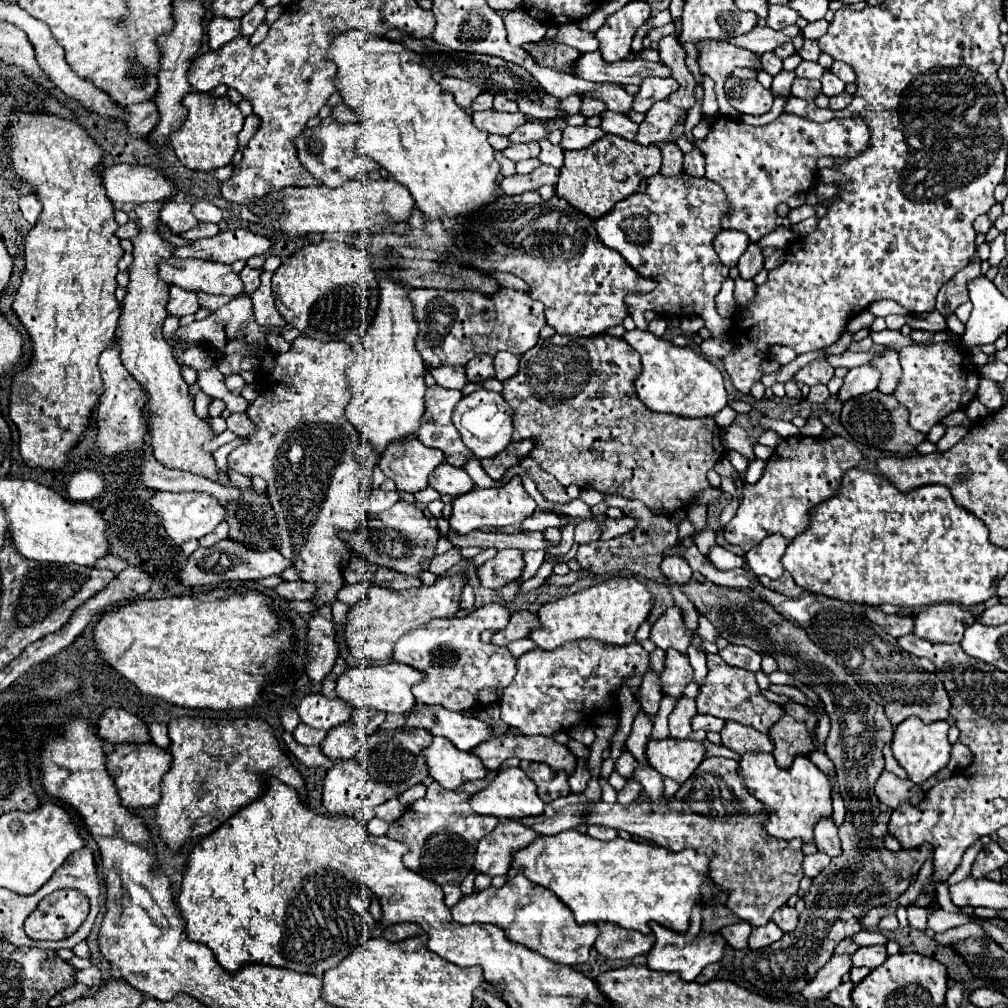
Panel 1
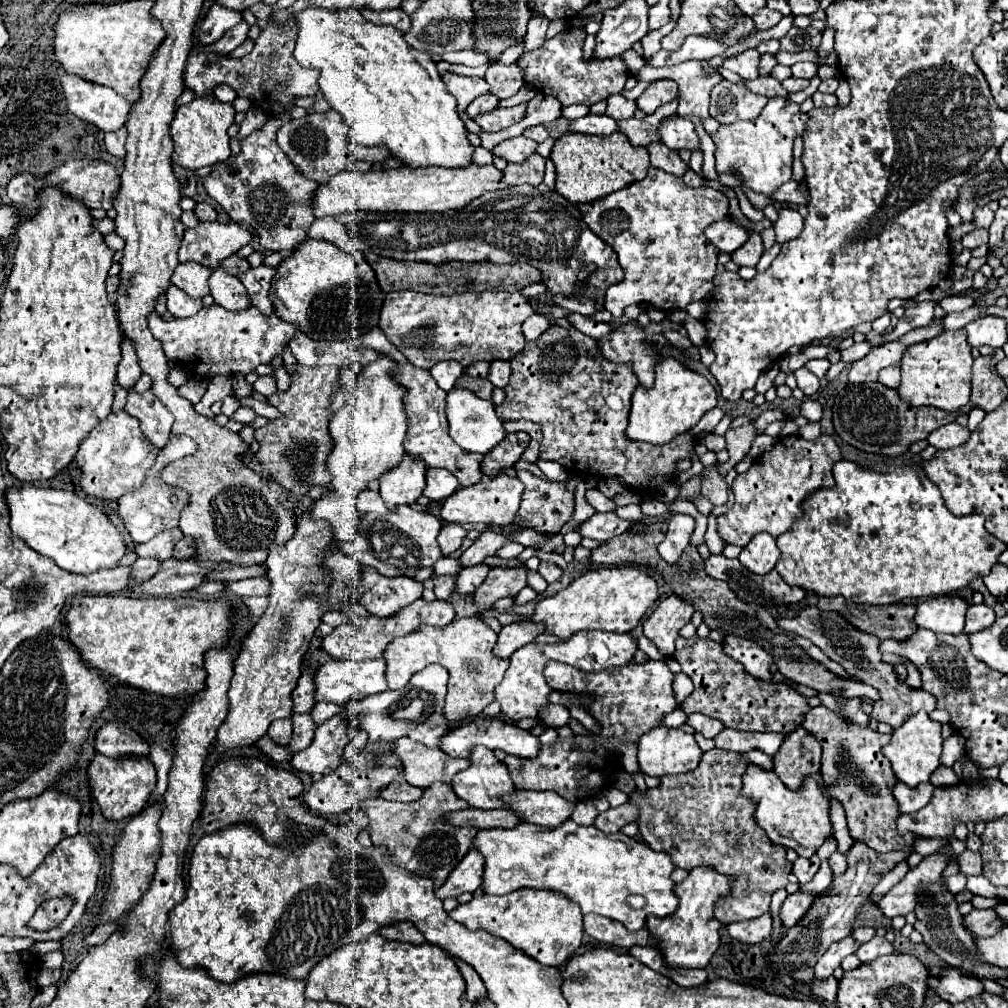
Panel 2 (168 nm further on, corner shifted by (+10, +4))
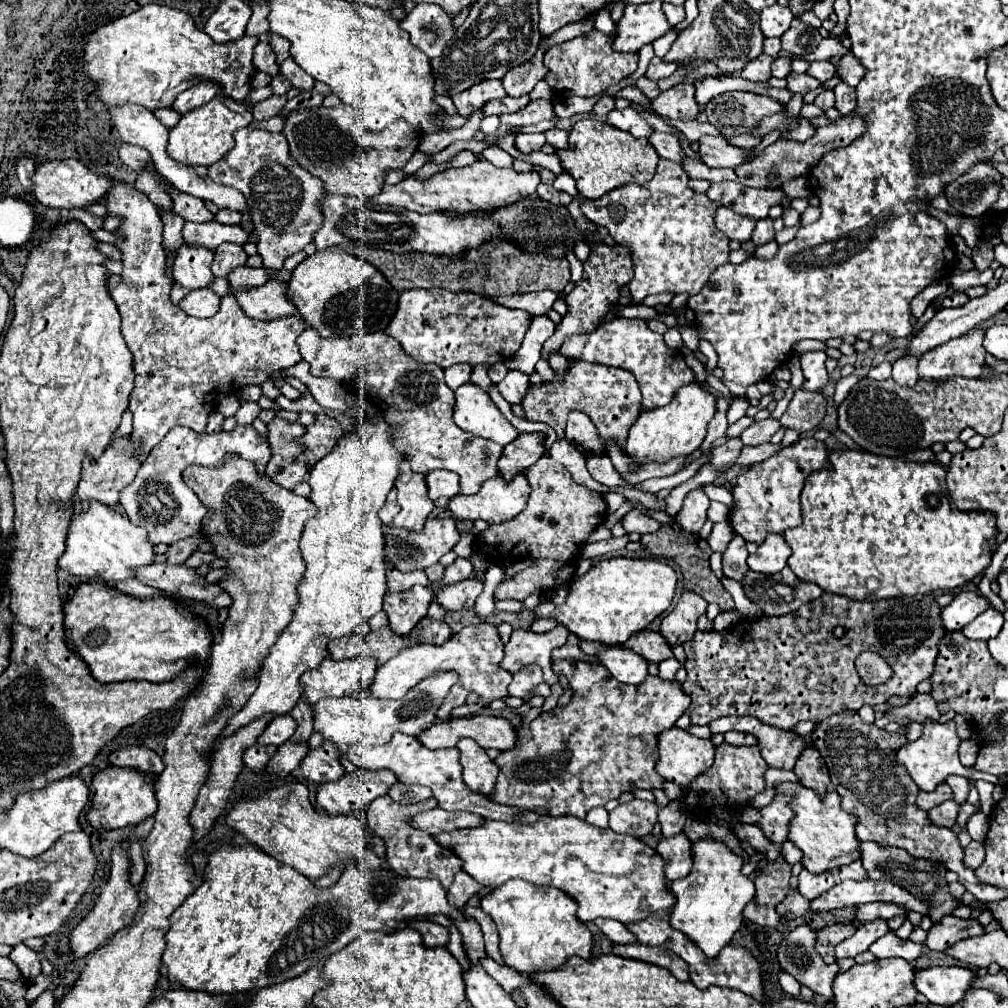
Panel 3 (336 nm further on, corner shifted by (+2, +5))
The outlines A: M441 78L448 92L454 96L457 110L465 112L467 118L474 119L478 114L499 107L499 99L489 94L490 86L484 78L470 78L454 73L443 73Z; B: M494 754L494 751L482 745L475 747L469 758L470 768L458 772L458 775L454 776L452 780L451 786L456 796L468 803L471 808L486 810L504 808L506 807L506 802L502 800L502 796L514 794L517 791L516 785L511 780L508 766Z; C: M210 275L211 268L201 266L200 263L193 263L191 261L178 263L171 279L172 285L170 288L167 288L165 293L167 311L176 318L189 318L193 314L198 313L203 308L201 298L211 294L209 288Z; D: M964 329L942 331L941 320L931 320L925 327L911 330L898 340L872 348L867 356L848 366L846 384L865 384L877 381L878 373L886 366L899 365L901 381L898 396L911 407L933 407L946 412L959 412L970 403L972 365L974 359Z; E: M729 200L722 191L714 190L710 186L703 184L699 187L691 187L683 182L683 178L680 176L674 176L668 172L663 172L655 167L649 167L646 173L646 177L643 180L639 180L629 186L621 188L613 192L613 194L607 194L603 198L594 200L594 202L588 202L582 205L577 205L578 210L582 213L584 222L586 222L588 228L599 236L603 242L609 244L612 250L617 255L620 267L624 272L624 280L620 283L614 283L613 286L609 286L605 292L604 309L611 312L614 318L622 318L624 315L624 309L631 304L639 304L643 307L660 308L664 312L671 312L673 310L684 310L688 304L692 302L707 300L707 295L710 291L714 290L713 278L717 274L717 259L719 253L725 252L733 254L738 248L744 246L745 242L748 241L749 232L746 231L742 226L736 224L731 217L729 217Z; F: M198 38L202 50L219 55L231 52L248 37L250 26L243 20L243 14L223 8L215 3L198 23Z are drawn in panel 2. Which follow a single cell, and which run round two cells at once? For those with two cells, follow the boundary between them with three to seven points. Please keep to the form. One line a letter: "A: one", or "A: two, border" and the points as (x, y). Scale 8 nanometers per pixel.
A: two, border (488, 93), (477, 96), (467, 106), (465, 111)
B: one
C: two, border (172, 285), (177, 285), (189, 295), (200, 299)
D: two, border (943, 332), (934, 337), (911, 344), (902, 353), (899, 365)
E: two, border (728, 217), (711, 223), (703, 232), (705, 237), (719, 252)
F: two, border (242, 20), (236, 23), (216, 42), (202, 46)

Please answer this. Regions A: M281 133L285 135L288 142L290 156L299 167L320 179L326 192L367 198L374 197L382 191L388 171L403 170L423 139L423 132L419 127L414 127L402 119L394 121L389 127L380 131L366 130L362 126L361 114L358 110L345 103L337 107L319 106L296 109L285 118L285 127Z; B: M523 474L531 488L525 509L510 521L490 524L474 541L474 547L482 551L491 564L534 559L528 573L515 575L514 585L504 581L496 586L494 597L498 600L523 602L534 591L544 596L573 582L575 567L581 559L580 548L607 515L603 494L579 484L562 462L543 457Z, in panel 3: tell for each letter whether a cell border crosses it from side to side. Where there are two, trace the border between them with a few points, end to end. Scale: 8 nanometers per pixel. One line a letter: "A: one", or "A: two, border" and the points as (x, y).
A: one
B: one

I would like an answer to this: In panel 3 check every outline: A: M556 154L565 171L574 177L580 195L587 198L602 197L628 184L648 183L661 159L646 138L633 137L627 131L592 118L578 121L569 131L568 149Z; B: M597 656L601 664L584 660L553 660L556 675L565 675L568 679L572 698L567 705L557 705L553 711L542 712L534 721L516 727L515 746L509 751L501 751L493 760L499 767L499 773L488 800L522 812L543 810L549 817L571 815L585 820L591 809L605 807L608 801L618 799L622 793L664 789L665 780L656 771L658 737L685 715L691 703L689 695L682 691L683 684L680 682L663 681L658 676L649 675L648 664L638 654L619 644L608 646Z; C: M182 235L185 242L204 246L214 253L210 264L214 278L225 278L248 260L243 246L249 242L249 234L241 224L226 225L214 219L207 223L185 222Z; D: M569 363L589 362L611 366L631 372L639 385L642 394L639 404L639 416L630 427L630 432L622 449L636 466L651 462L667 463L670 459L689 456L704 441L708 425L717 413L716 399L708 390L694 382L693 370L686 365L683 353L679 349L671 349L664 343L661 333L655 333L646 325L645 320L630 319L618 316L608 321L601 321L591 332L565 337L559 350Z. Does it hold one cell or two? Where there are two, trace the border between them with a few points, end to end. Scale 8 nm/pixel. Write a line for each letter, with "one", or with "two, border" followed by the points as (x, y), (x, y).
A: one
B: two, border (601, 664), (620, 682), (633, 685), (643, 682), (648, 673)
C: two, border (242, 246), (235, 242), (222, 242), (213, 252)
D: two, border (693, 382), (683, 386), (664, 406), (640, 413)

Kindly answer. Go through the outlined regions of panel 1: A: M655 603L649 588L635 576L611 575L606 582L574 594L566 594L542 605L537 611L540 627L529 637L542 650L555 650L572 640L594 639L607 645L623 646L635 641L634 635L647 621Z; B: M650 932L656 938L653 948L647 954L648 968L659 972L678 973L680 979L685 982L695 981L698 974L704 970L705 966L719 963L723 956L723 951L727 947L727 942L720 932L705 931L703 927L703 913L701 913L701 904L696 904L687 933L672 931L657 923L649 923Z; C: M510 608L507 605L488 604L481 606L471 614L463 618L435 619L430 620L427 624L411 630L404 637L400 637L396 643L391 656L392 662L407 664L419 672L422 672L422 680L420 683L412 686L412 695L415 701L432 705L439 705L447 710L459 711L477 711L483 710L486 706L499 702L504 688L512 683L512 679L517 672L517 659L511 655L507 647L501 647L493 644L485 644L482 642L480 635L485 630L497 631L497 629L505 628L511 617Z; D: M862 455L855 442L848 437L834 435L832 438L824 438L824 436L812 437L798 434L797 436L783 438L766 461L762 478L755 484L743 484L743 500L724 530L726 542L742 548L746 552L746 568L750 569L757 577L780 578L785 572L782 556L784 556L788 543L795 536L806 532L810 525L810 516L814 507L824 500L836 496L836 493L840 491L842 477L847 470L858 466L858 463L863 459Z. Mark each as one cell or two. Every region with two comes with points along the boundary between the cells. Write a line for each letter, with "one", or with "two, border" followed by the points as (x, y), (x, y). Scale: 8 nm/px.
A: one
B: one
C: one
D: two, border (788, 542), (779, 533), (775, 532), (766, 535), (746, 552)

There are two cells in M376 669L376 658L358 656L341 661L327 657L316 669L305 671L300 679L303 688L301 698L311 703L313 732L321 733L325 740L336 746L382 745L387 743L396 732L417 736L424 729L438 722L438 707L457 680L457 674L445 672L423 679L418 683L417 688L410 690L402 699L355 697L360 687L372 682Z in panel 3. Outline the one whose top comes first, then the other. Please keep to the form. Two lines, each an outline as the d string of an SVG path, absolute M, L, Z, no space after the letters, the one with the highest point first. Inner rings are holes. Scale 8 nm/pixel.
M369 656L351 657L336 661L329 657L324 658L324 662L316 669L305 671L302 674L300 683L302 685L302 696L307 703L318 703L318 700L324 698L342 698L355 696L360 687L372 682L377 669L377 659Z
M445 672L423 679L417 688L410 690L405 698L376 699L371 697L347 696L342 698L324 698L310 705L313 718L313 732L321 733L325 740L336 746L349 744L382 745L396 733L417 736L420 732L438 722L438 707L445 699L451 687L456 684L457 674Z

